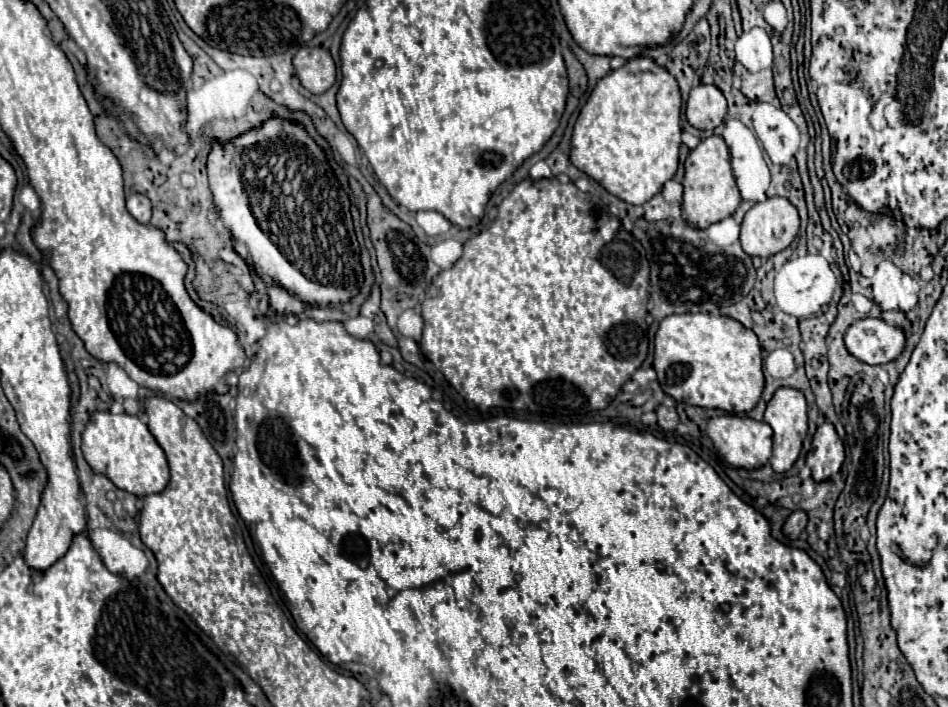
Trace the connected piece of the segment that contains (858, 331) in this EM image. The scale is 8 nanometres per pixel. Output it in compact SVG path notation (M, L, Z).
M858 319L844 335L846 349L868 365L884 365L902 353L904 333L882 319Z

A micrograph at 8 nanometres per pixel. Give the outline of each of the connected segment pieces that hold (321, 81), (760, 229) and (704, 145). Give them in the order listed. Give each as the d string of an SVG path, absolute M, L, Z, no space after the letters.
M302 47L294 55L292 63L296 69L296 77L310 93L324 93L336 81L336 65L330 53L322 47Z
M770 197L766 201L750 207L750 211L744 215L740 243L742 243L742 249L750 257L768 259L772 255L784 251L794 241L794 237L798 235L798 227L800 227L800 219L798 219L796 207L786 197Z
M716 135L706 137L700 141L696 149L690 151L684 163L682 185L684 185L682 211L688 223L692 223L698 229L708 229L712 223L718 223L736 211L736 207L740 205L740 193L730 169L730 151L722 137Z

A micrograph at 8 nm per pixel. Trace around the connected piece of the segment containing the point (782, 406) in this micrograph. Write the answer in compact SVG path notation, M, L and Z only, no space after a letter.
M780 387L774 397L770 399L766 411L764 411L764 421L774 429L772 435L772 457L770 457L770 465L776 473L784 473L788 471L794 461L798 459L798 453L802 449L802 441L808 433L808 423L806 423L806 399L804 393L792 387Z

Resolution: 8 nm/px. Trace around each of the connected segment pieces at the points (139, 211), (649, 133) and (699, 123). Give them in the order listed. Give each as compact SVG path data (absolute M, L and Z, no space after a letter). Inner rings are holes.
M134 193L126 199L126 207L130 211L130 215L140 221L140 223L150 223L150 217L152 217L152 203L146 195L140 195L140 193Z
M634 57L592 89L574 131L570 161L608 193L630 203L650 201L679 165L682 97L676 79L650 57Z
M698 85L686 101L686 119L698 131L716 129L726 115L726 99L714 85Z

